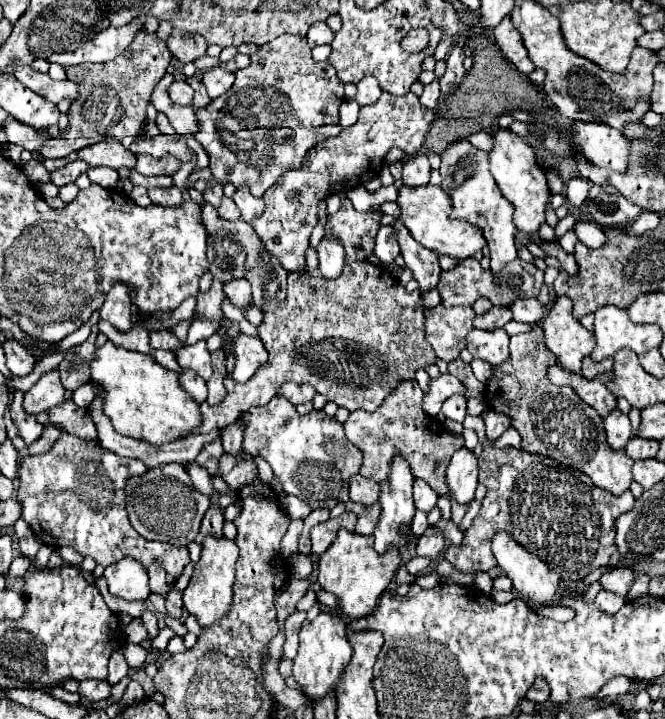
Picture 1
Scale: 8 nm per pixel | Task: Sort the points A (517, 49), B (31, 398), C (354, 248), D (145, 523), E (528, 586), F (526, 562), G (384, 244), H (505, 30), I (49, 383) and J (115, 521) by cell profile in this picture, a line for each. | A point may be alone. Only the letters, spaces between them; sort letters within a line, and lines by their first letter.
A H
B I
C
D
E F
G
J

